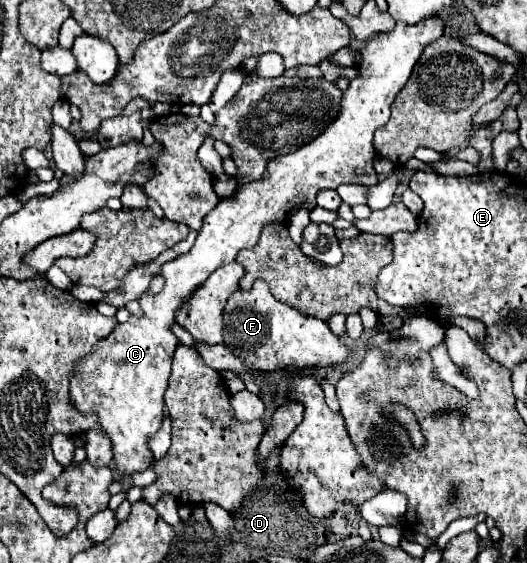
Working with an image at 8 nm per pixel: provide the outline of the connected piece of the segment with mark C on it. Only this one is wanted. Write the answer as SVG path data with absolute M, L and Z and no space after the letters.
M428 17L426 21L420 21L416 25L408 23L396 23L392 31L376 33L372 39L366 41L366 45L360 49L362 63L360 63L360 77L350 81L348 91L340 99L340 113L338 117L326 127L322 135L318 135L312 143L300 147L294 153L278 155L268 161L264 175L258 181L244 183L236 189L232 197L220 199L220 203L204 217L202 231L198 233L198 239L190 253L180 255L176 261L170 261L162 267L162 275L166 279L166 287L160 295L144 293L138 303L144 311L144 317L130 317L126 323L116 325L116 329L102 341L98 341L92 351L80 359L70 375L70 403L74 409L78 409L82 415L94 413L98 417L100 431L110 439L114 461L120 475L130 477L136 471L148 469L152 463L152 451L148 447L148 439L160 429L164 419L164 391L168 387L172 357L178 345L178 339L172 335L170 325L174 323L174 311L192 295L192 291L204 283L204 279L224 263L230 263L236 259L240 249L248 249L256 245L262 229L270 223L284 223L292 213L298 209L312 211L316 207L316 195L322 189L336 189L342 183L364 183L364 185L376 185L378 173L372 167L372 161L376 157L376 149L372 145L374 131L384 127L390 119L390 105L398 91L406 85L412 67L416 65L420 53L430 41L436 41L440 35L444 35L444 19L440 17Z

